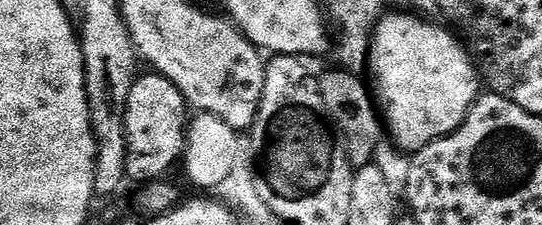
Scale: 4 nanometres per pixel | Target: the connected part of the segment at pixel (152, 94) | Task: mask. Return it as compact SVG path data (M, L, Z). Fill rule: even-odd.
M148 72L139 77L124 114L127 139L126 174L139 184L160 180L177 161L183 159L188 144L190 103L185 94L163 74Z

